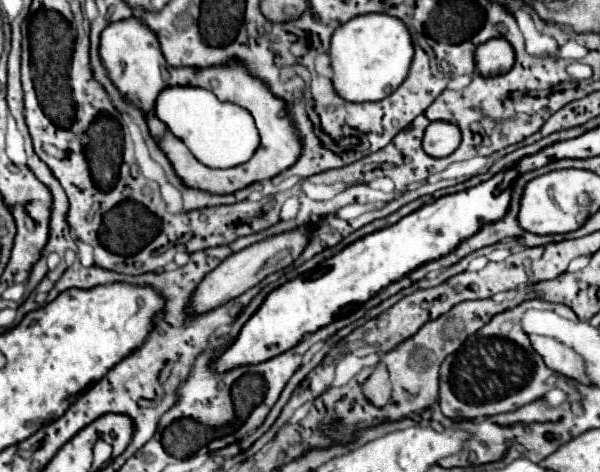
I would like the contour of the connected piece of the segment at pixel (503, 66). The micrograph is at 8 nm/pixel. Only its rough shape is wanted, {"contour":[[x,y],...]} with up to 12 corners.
{"contour":[[492,38],[474,52],[476,70],[488,78],[506,74],[514,50]]}

